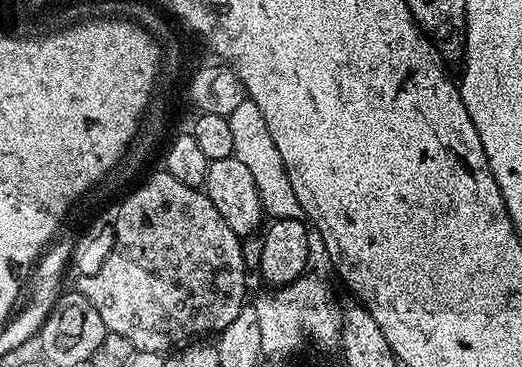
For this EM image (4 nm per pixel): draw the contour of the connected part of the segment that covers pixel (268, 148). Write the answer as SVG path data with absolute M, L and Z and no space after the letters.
M247 98L231 112L228 120L231 124L231 136L234 137L233 155L250 169L256 187L259 188L266 215L270 219L302 219L304 217L302 206L295 197L295 190L291 187L286 169L283 168L282 156L279 155L279 150L271 139L267 122L263 119L259 108Z

